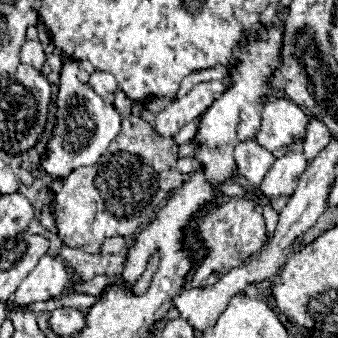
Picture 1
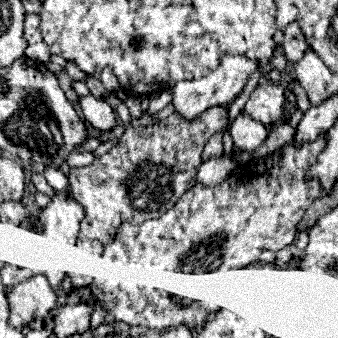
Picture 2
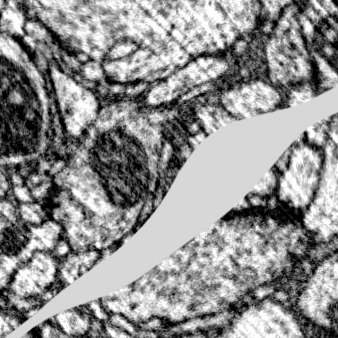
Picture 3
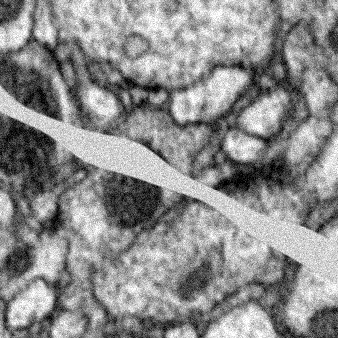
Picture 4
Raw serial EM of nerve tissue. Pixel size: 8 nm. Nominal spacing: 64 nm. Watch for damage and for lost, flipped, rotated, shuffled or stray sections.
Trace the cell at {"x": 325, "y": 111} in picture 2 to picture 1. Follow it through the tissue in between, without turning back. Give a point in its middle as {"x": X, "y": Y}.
{"x": 282, "y": 179}

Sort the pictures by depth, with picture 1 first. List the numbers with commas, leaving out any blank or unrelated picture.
1, 3, 4, 2

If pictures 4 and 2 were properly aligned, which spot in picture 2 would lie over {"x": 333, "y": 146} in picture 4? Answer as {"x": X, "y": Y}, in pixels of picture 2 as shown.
{"x": 331, "y": 140}

